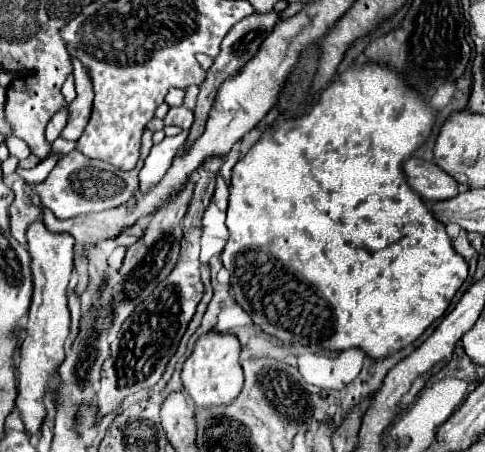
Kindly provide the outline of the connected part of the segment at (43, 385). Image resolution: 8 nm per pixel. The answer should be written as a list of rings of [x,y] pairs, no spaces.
[[[36,219],[34,223],[30,223],[26,231],[26,249],[32,257],[30,269],[34,279],[32,281],[34,293],[28,311],[28,321],[26,321],[26,337],[20,349],[22,361],[18,365],[20,385],[18,385],[16,405],[20,407],[20,415],[26,425],[26,431],[38,435],[40,425],[46,419],[48,411],[54,411],[54,401],[50,401],[48,397],[52,397],[56,387],[50,387],[48,379],[64,357],[64,341],[68,337],[68,327],[70,327],[66,289],[68,289],[70,271],[74,267],[74,237],[70,233],[54,233],[46,229],[42,219]]]

